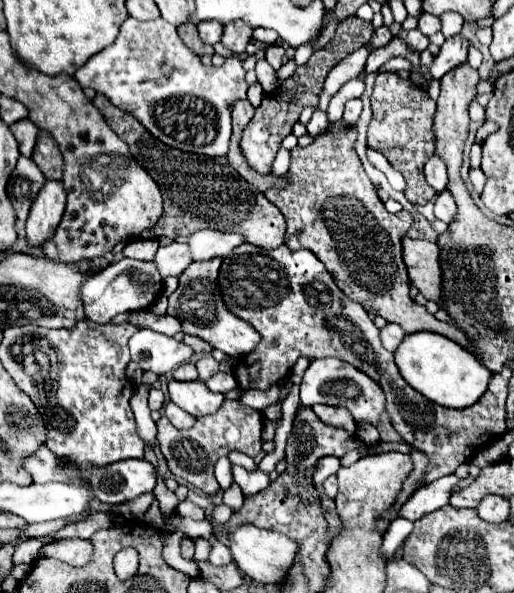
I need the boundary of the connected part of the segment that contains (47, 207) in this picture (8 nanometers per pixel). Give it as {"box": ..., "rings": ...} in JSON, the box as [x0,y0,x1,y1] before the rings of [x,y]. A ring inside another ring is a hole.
{"box":[27,179,67,245],"rings":[[[47,179],[37,193],[27,217],[27,241],[31,245],[43,245],[43,239],[49,239],[49,235],[53,235],[63,217],[65,199],[67,191],[63,183]]]}

